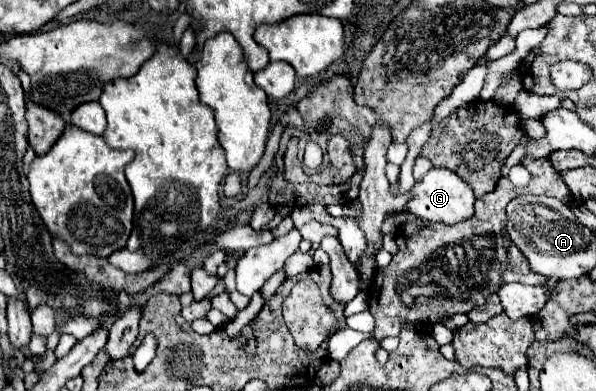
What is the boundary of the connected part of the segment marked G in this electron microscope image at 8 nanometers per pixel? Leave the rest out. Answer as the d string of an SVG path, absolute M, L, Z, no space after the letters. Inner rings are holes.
M433 167L429 173L425 173L425 177L419 183L415 183L409 189L409 193L411 193L411 197L405 205L405 211L413 213L417 217L423 217L425 221L433 221L433 223L443 221L443 223L453 225L455 221L463 221L465 217L473 215L475 195L473 195L471 187L461 177L451 173L449 169Z

